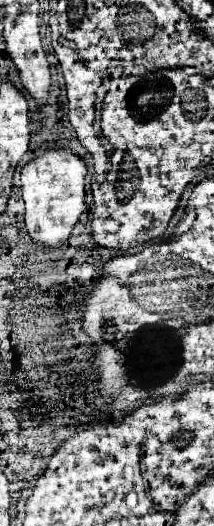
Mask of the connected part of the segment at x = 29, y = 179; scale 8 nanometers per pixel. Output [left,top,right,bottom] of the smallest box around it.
[22,148,86,248]

